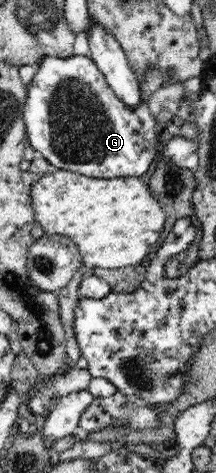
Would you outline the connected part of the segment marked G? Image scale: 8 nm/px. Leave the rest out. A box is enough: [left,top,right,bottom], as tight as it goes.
[22,55,164,179]

